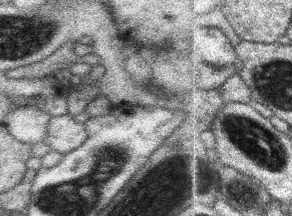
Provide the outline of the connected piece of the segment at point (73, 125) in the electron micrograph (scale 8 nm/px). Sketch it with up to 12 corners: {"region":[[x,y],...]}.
{"region":[[65,113],[51,117],[42,142],[63,155],[81,146],[84,123]]}

